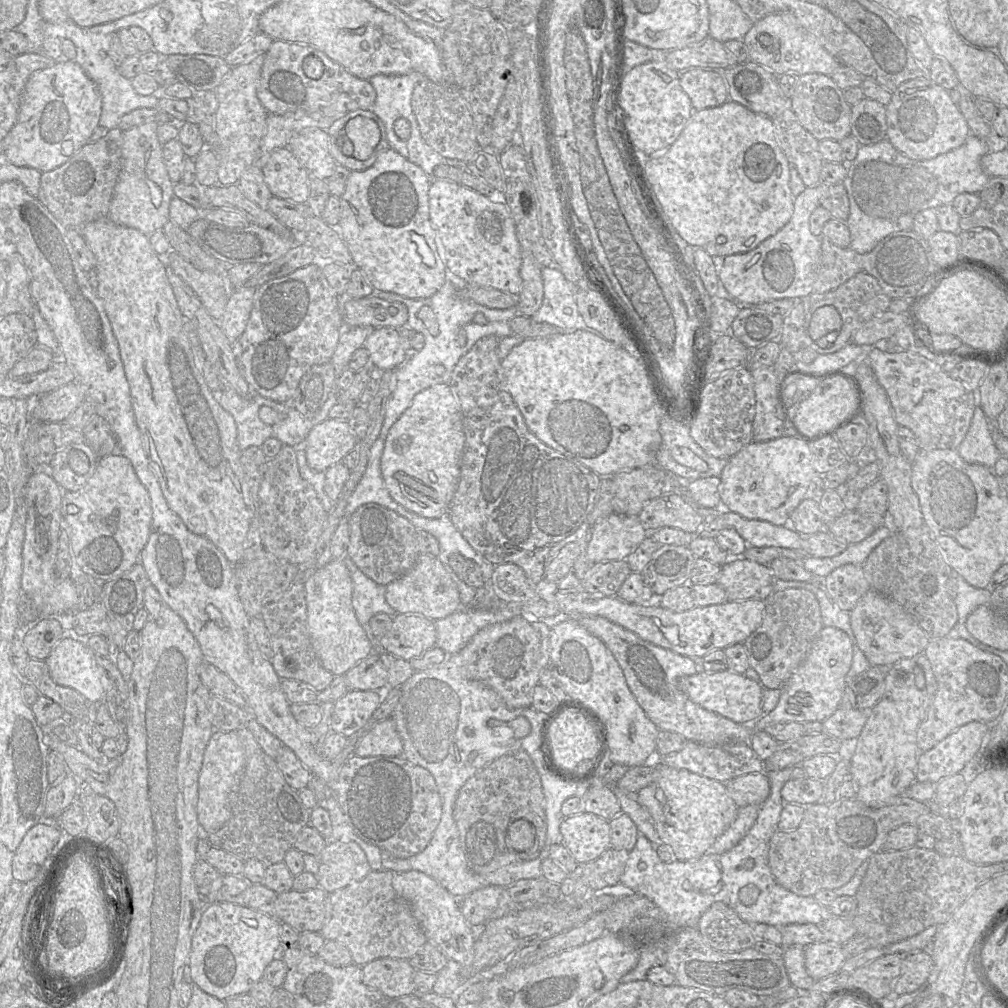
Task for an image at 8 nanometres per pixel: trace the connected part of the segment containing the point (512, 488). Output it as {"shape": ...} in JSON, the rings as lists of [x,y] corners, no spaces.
{"shape":[[[489,335],[479,339],[472,348],[459,359],[451,375],[449,386],[455,393],[461,406],[465,445],[461,459],[460,479],[448,510],[448,516],[462,536],[486,561],[494,566],[500,564],[515,564],[524,571],[534,585],[538,585],[544,579],[546,556],[550,549],[558,542],[573,534],[586,520],[589,513],[591,513],[601,476],[582,463],[547,446],[529,430],[512,396],[506,390],[502,389],[502,385],[499,382],[501,360],[497,355],[497,347],[500,339],[501,338],[495,335]]]}

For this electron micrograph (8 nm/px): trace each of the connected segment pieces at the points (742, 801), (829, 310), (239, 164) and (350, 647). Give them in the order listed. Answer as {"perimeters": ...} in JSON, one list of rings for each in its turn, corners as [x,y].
{"perimeters":[[[[765,771],[749,773],[726,782],[726,789],[738,808],[761,806],[770,794],[770,781]]],[[[822,306],[812,315],[809,335],[821,348],[831,346],[835,343],[841,322],[841,317],[833,306]]],[[[265,54],[231,68],[228,75],[214,90],[218,108],[215,113],[215,130],[220,138],[220,157],[217,171],[218,185],[238,185],[241,174],[259,156],[261,141],[267,131],[269,113],[257,97]]],[[[333,559],[305,581],[307,627],[310,642],[323,668],[343,676],[375,650],[358,622],[352,606],[353,582],[342,560]]]]}

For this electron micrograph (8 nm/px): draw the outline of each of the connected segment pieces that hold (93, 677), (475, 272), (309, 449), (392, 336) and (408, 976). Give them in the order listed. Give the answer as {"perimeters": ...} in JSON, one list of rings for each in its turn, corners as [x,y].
{"perimeters":[[[[64,636],[45,659],[51,678],[58,685],[80,693],[90,704],[104,702],[101,669],[86,641]]],[[[433,179],[428,196],[430,221],[444,246],[450,278],[460,279],[467,286],[490,287],[518,296],[522,257],[515,222],[506,203],[494,202],[452,180]]],[[[326,419],[312,428],[300,448],[304,449],[308,466],[313,471],[325,472],[341,463],[357,444],[358,439],[348,421]]],[[[392,327],[373,329],[363,347],[368,351],[370,365],[378,372],[393,371],[407,359],[399,331]]],[[[378,958],[362,966],[362,981],[392,1000],[415,993],[415,971],[408,960]]]]}

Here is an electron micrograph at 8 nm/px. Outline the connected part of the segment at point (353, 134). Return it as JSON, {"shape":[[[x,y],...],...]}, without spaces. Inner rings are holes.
{"shape":[[[363,116],[355,117],[347,124],[347,135],[353,144],[353,157],[359,161],[368,160],[381,139],[377,123]]]}

